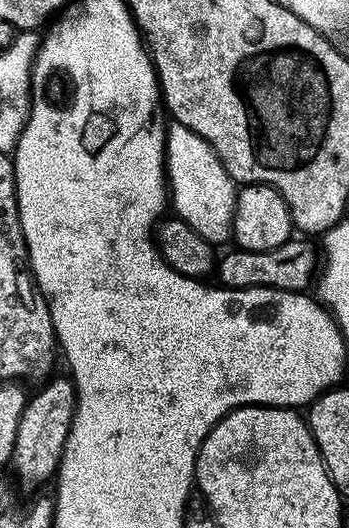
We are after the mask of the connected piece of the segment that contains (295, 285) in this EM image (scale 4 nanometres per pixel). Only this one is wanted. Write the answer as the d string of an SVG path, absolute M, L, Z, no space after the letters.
M291 237L283 245L279 245L275 249L267 249L266 251L232 249L233 251L227 252L222 259L220 256L216 260L216 278L221 278L218 279L220 286L229 287L232 291L242 291L243 289L251 289L252 287L270 287L271 289L279 289L280 291L308 292L314 286L315 280L319 275L319 251L318 248L316 251L308 242L312 243L305 237Z

